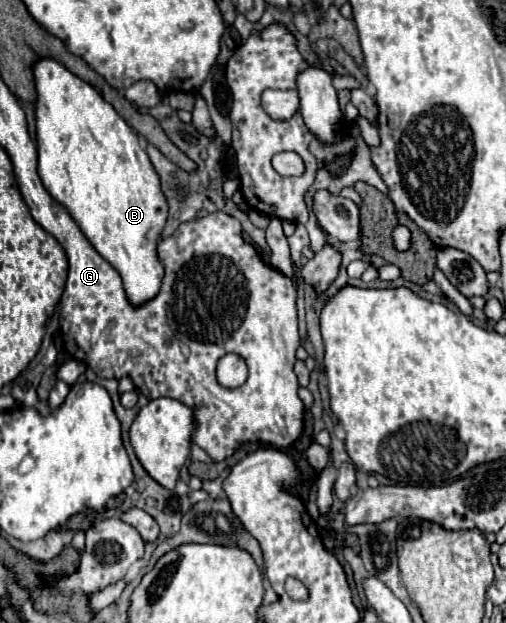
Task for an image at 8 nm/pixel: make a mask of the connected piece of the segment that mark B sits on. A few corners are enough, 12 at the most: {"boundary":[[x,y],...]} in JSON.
{"boundary":[[55,59],[33,65],[39,177],[157,295],[167,221],[137,133]]}

